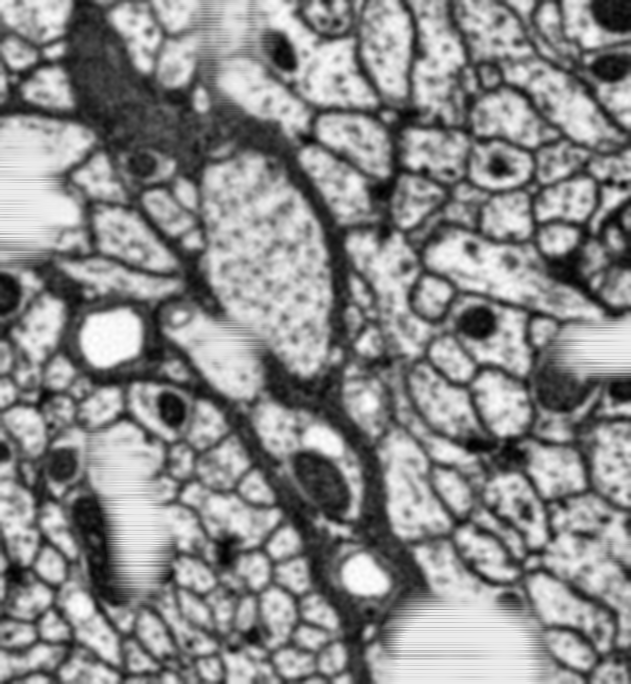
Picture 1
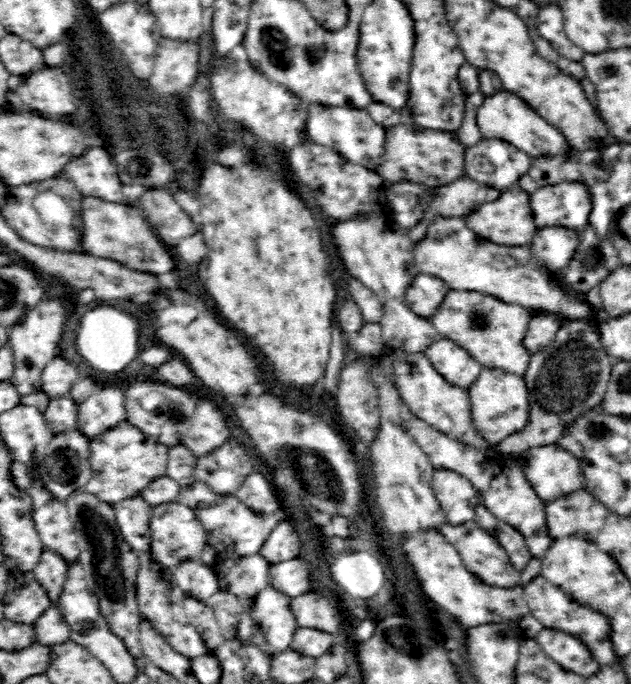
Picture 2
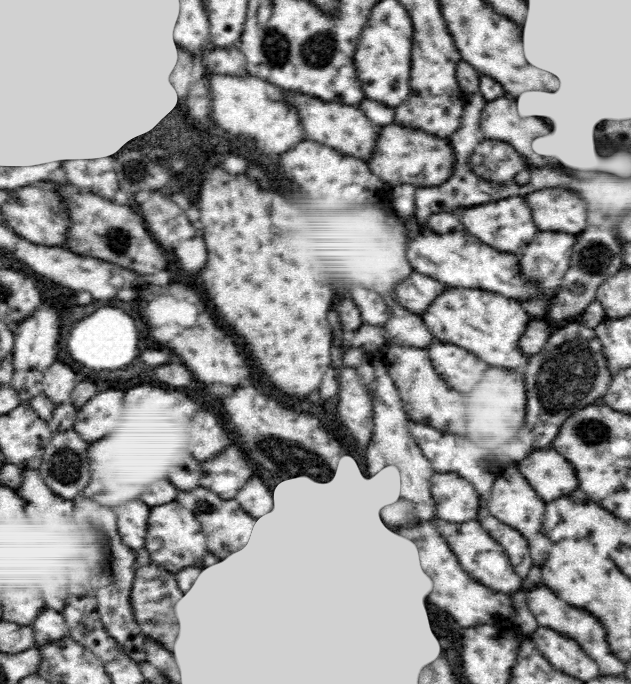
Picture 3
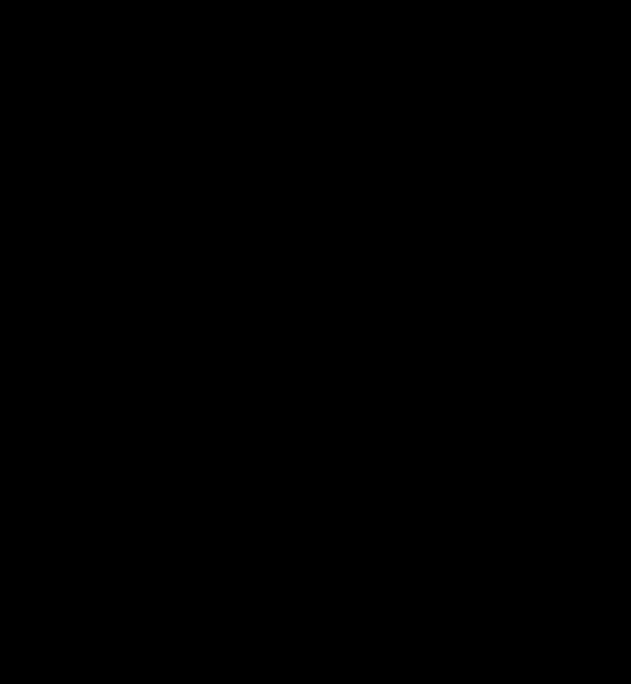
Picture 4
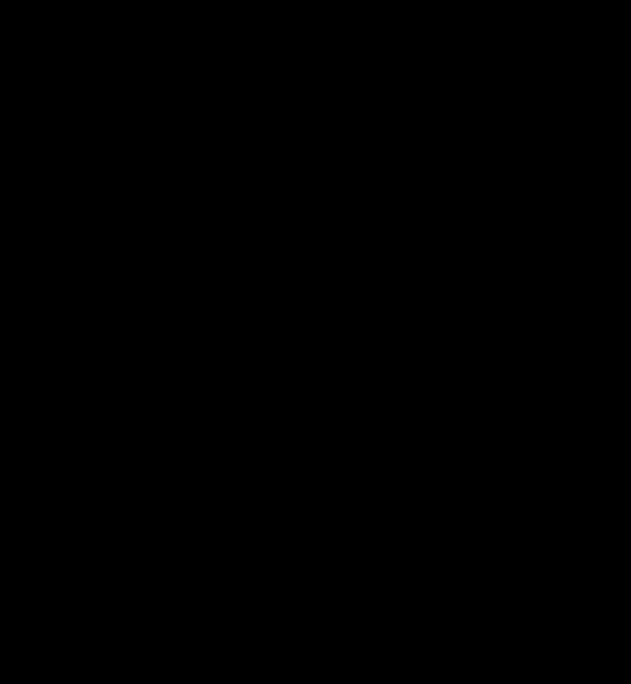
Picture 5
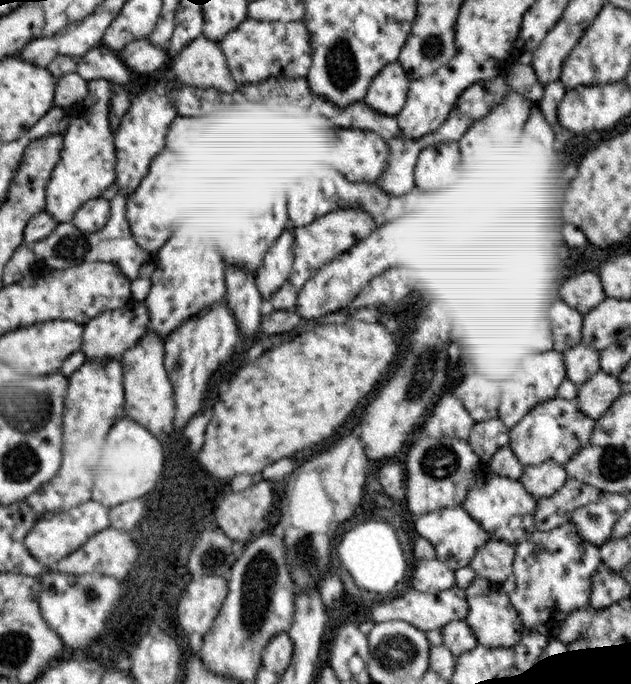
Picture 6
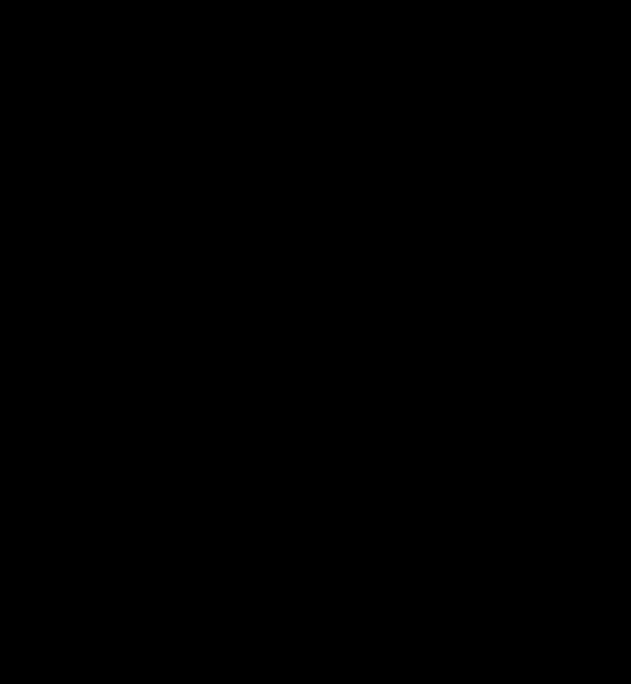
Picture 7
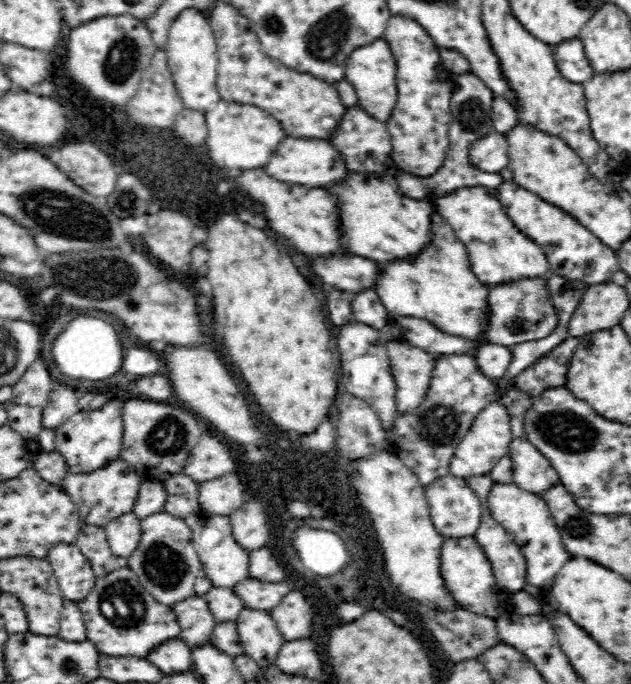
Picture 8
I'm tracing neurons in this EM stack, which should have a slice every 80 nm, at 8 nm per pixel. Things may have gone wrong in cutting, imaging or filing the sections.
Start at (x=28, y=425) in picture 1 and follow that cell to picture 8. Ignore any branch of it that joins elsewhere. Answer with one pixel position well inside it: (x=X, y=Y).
(x=2, y=455)

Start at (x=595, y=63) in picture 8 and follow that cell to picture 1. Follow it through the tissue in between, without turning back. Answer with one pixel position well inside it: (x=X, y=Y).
(x=605, y=8)

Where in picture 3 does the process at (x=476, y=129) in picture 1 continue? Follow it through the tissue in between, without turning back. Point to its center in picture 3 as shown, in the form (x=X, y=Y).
(x=505, y=120)

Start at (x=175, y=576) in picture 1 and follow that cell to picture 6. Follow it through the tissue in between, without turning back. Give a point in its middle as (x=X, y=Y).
(x=595, y=396)

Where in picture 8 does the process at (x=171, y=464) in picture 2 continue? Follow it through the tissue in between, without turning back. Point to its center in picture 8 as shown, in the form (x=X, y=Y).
(x=183, y=492)

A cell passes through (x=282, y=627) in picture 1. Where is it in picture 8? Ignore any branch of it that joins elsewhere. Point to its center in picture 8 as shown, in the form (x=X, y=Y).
(x=260, y=637)

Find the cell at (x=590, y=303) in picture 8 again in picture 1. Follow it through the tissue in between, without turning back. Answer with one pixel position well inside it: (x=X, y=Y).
(x=627, y=287)

